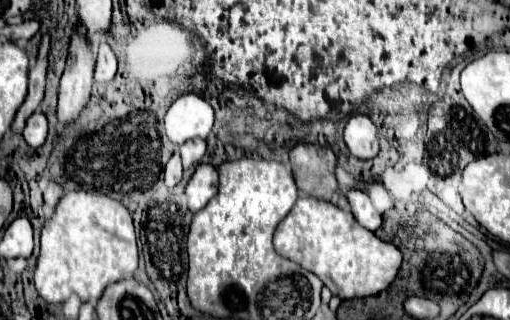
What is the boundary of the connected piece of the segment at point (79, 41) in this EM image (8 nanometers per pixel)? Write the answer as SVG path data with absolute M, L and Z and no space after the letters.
M78 21L72 29L66 69L60 81L60 95L58 95L58 127L60 129L68 121L80 115L80 111L88 103L92 83L94 83L92 45Z

